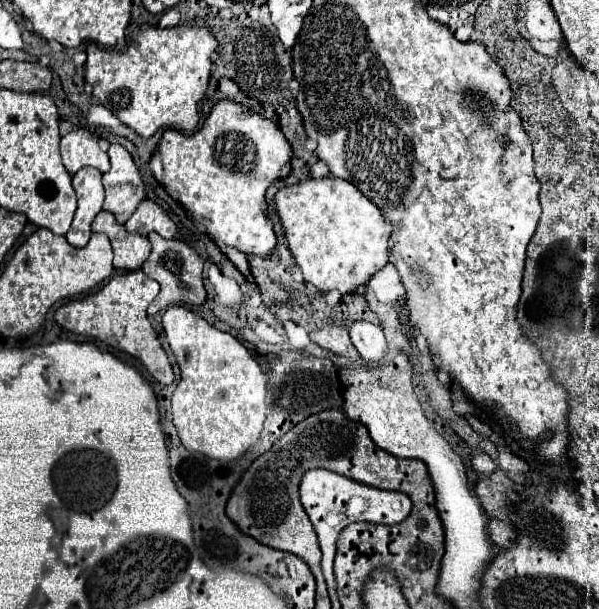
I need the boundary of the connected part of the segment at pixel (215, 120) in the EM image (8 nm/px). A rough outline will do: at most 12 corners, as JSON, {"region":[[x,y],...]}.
{"region":[[224,99],[166,129],[166,193],[216,243],[272,253],[278,123]]}

